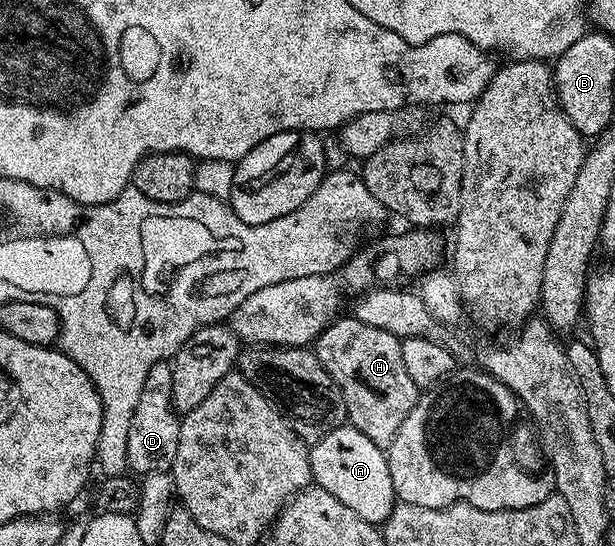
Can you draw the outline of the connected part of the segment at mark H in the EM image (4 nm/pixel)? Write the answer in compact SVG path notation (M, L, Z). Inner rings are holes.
M355 315L344 316L337 316L335 321L331 321L321 331L314 342L314 352L322 367L326 367L326 371L342 391L348 412L347 424L362 431L362 435L366 435L370 443L387 447L392 444L394 435L398 435L398 427L406 423L406 415L410 415L422 389L414 383L414 379L410 379L406 363L402 363L401 338L390 335L390 331L382 331L382 327L370 327L362 323Z

